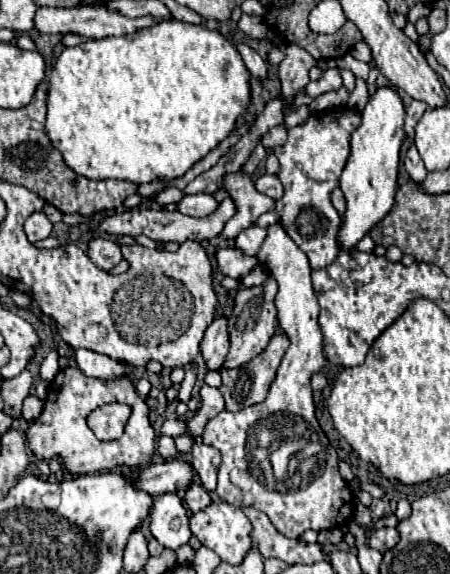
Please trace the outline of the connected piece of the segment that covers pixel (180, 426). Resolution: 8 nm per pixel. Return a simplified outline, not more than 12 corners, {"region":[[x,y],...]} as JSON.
{"region":[[167,419],[161,429],[163,435],[187,435],[185,419]]}

